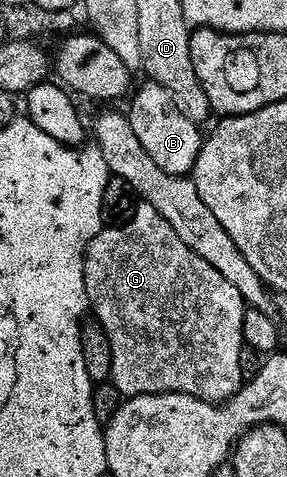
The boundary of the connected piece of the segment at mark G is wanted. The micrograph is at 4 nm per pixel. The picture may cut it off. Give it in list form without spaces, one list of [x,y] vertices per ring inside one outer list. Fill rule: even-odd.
[[[144,201],[138,202],[137,213],[132,219],[120,225],[106,226],[98,233],[95,241],[91,241],[88,253],[85,254],[85,284],[92,314],[97,314],[94,315],[96,322],[101,324],[101,328],[110,338],[111,353],[113,354],[111,382],[113,386],[121,390],[122,396],[194,395],[196,399],[220,405],[229,402],[240,393],[243,380],[239,357],[241,350],[246,347],[243,337],[243,317],[247,310],[245,298],[235,285],[231,285],[231,281],[227,281],[227,277],[223,277],[223,273],[219,273],[219,269],[215,269],[215,265],[203,261],[203,257],[199,257],[199,253],[187,249],[187,245],[183,245],[183,241],[179,241],[179,233],[175,233],[175,229],[171,229],[171,225],[167,225],[167,221],[163,221],[163,217],[159,217],[159,209],[155,209],[155,205]]]

